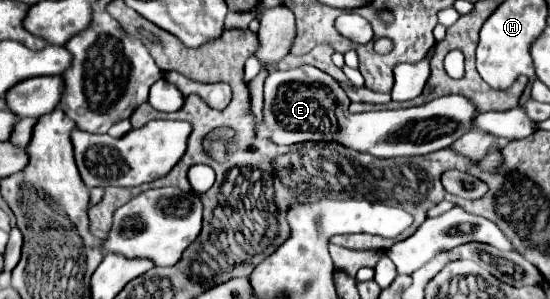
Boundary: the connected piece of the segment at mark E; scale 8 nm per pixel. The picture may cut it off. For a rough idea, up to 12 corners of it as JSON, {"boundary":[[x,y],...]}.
{"boundary":[[313,66],[273,70],[263,122],[275,144],[339,142],[375,158],[429,154],[469,132],[449,94],[351,114]]}

